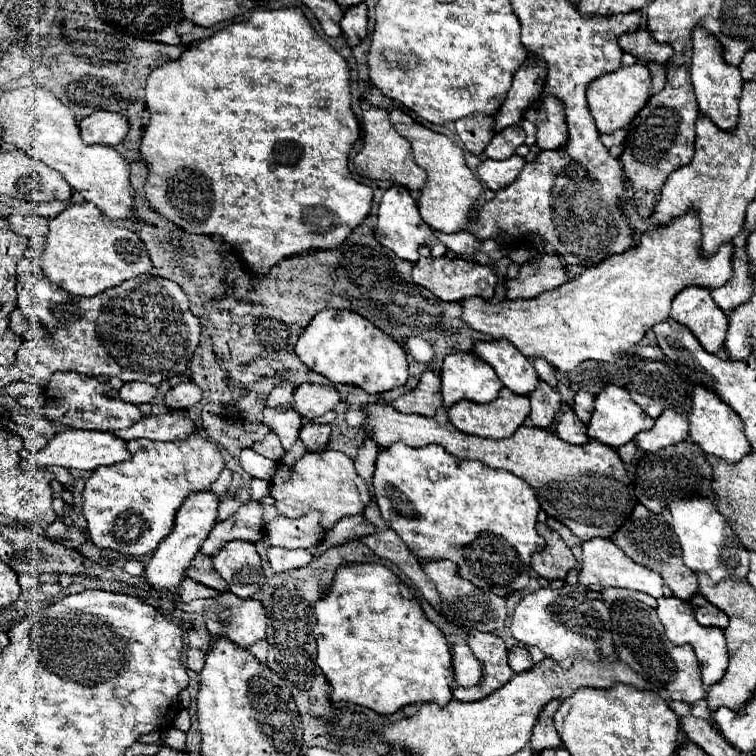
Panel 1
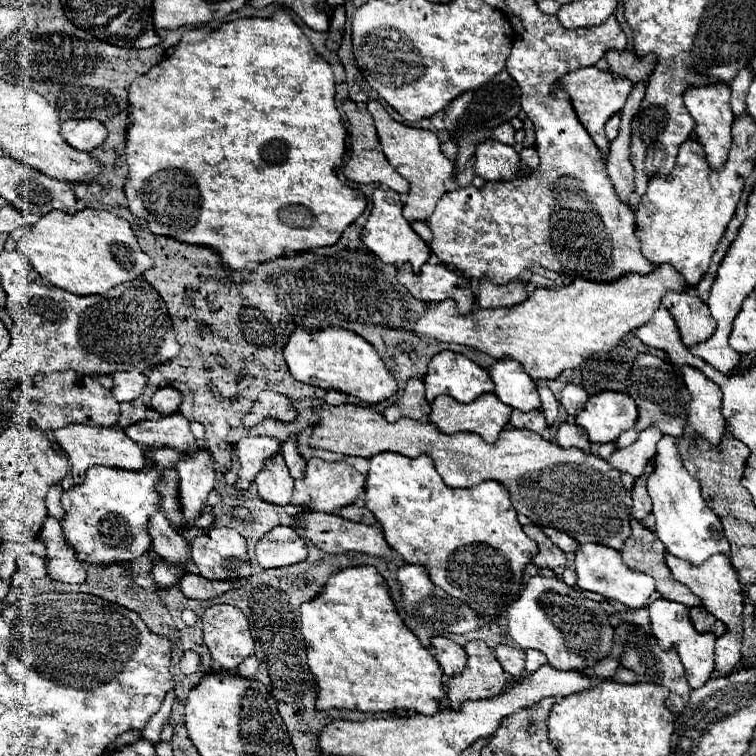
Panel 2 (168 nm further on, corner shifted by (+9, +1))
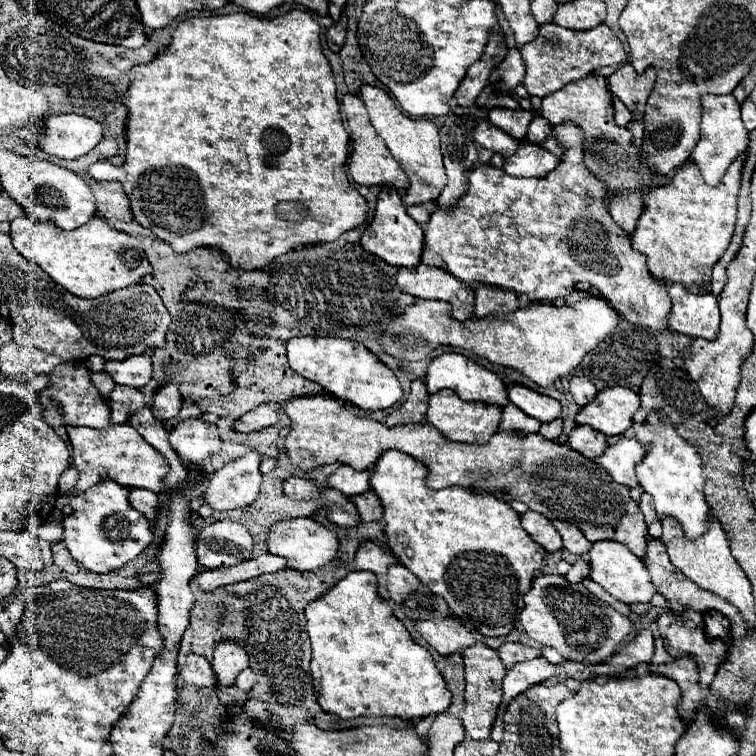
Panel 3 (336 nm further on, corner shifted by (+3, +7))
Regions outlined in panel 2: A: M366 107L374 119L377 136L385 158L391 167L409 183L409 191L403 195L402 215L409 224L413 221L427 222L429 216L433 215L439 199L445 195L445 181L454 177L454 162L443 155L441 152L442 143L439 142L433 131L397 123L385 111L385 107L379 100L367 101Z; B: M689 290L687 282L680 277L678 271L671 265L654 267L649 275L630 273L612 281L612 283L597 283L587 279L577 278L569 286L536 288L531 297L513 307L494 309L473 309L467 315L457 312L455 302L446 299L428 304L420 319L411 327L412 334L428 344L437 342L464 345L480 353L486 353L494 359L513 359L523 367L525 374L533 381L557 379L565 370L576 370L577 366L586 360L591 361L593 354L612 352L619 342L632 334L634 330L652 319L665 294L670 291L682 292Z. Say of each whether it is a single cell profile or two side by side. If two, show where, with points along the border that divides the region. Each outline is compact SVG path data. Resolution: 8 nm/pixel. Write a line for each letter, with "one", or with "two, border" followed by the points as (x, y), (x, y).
A: one
B: one

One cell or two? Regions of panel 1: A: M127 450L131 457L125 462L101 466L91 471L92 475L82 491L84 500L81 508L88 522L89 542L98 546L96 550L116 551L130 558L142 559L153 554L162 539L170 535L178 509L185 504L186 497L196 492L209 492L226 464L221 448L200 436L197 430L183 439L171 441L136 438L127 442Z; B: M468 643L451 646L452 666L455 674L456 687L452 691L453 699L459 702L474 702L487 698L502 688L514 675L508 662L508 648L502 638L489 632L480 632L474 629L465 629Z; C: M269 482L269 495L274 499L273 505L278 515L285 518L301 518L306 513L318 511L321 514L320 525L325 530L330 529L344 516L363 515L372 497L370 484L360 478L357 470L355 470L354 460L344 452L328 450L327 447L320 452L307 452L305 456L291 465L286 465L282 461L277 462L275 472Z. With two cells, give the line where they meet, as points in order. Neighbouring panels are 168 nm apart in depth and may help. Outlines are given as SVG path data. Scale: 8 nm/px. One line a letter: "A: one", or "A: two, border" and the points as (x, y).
A: one
B: two, border (468, 645), (480, 664), (481, 678), (474, 685), (456, 686)
C: one

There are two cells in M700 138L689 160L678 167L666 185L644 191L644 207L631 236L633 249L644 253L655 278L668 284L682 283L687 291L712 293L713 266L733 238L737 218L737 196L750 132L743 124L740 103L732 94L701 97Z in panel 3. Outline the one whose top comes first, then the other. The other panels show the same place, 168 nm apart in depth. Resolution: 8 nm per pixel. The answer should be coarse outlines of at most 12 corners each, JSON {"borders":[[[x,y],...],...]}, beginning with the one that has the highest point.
{"borders":[[[734,95],[701,97],[689,160],[717,186],[750,132]],[[748,150],[717,186],[687,160],[631,236],[655,278],[712,293]]]}

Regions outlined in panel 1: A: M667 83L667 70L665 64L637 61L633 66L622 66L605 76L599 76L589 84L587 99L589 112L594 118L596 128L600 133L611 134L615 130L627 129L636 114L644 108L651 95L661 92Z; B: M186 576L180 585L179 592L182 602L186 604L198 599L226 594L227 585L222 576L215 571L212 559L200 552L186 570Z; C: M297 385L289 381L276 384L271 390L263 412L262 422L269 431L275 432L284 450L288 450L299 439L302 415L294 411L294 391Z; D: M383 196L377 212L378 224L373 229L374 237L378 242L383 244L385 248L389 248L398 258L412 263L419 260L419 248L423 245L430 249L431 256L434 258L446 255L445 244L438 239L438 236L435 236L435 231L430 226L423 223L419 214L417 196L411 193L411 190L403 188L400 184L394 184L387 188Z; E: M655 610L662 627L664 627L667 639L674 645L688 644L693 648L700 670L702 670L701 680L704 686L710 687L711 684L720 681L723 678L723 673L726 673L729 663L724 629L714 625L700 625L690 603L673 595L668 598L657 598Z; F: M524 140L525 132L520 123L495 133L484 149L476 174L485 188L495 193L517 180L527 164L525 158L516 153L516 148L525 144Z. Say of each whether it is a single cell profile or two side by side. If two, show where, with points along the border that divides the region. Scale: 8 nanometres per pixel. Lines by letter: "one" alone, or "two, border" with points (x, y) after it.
A: two, border (645, 62), (644, 64), (650, 72), (650, 95)
B: two, border (187, 577), (208, 585), (219, 593)
C: one
D: one
E: one
F: two, border (516, 154), (514, 153), (504, 159), (482, 157)

